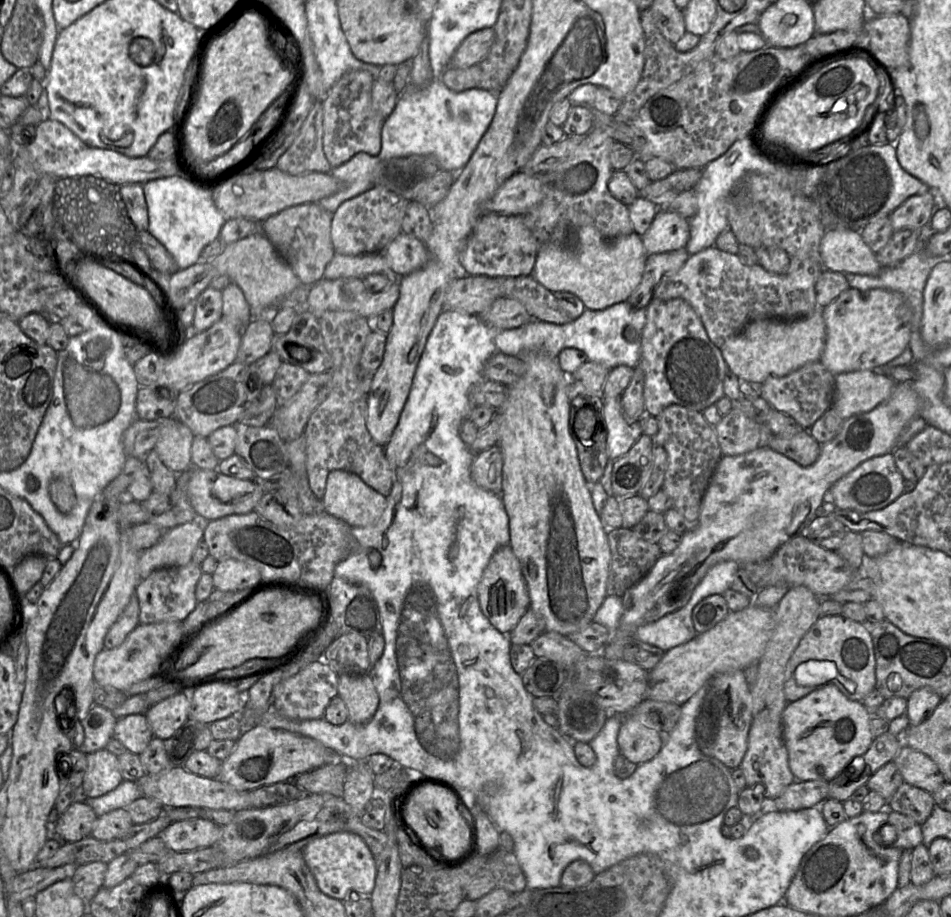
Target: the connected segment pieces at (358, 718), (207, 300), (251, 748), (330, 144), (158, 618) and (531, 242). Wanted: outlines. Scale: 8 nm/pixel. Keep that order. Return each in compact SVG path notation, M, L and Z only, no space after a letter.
M368 673L338 675L338 697L345 703L348 720L367 724L375 715L379 696Z
M207 287L194 300L195 313L188 334L196 334L208 329L222 317L222 293Z
M256 725L243 731L231 755L222 762L217 778L240 791L251 791L277 782L290 781L299 774L332 764L339 759L341 758L333 749L316 739Z
M352 70L328 91L323 104L323 151L332 168L342 165L358 152L377 155L381 149L384 118L372 104L371 91L375 78L366 70Z
M193 561L185 566L157 569L141 579L135 593L139 601L139 623L184 621L197 605L195 590L202 575L201 566Z
M484 213L460 252L460 263L468 275L489 277L519 277L532 275L539 245L532 232L526 226L523 215L502 215Z

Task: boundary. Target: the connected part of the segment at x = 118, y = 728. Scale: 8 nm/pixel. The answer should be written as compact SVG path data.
M131 714L117 719L113 736L137 755L147 748L154 737L145 714Z

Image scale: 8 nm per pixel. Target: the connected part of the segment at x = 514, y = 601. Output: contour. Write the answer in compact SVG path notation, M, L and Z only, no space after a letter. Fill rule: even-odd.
M509 545L500 547L492 555L478 586L478 601L482 613L499 632L508 635L530 608L527 585L521 564Z

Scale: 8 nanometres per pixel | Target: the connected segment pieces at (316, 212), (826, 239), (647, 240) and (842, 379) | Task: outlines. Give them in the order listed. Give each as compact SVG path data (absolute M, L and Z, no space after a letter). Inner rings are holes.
M319 203L297 204L269 216L260 229L288 262L302 284L311 286L324 278L324 271L335 254L331 240L333 213Z
M826 230L820 243L824 269L862 275L877 275L881 266L860 232Z
M659 208L652 224L641 238L648 255L686 249L690 239L689 219Z
M872 370L840 373L836 375L832 408L844 420L869 412L891 396L897 383Z

